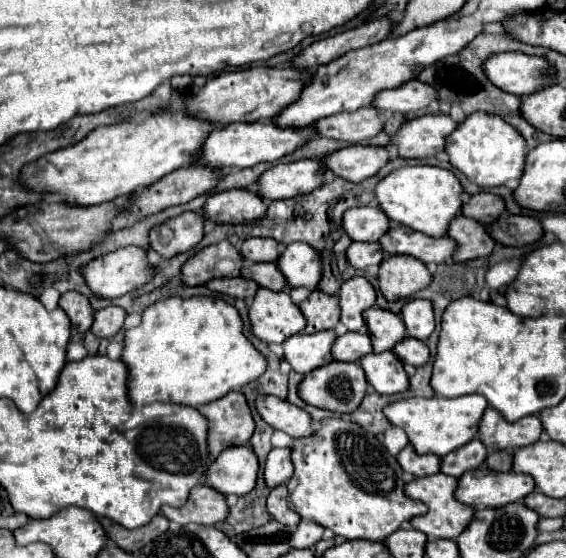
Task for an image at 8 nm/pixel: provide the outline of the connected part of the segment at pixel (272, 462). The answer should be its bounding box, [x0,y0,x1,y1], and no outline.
[264,447,294,487]

